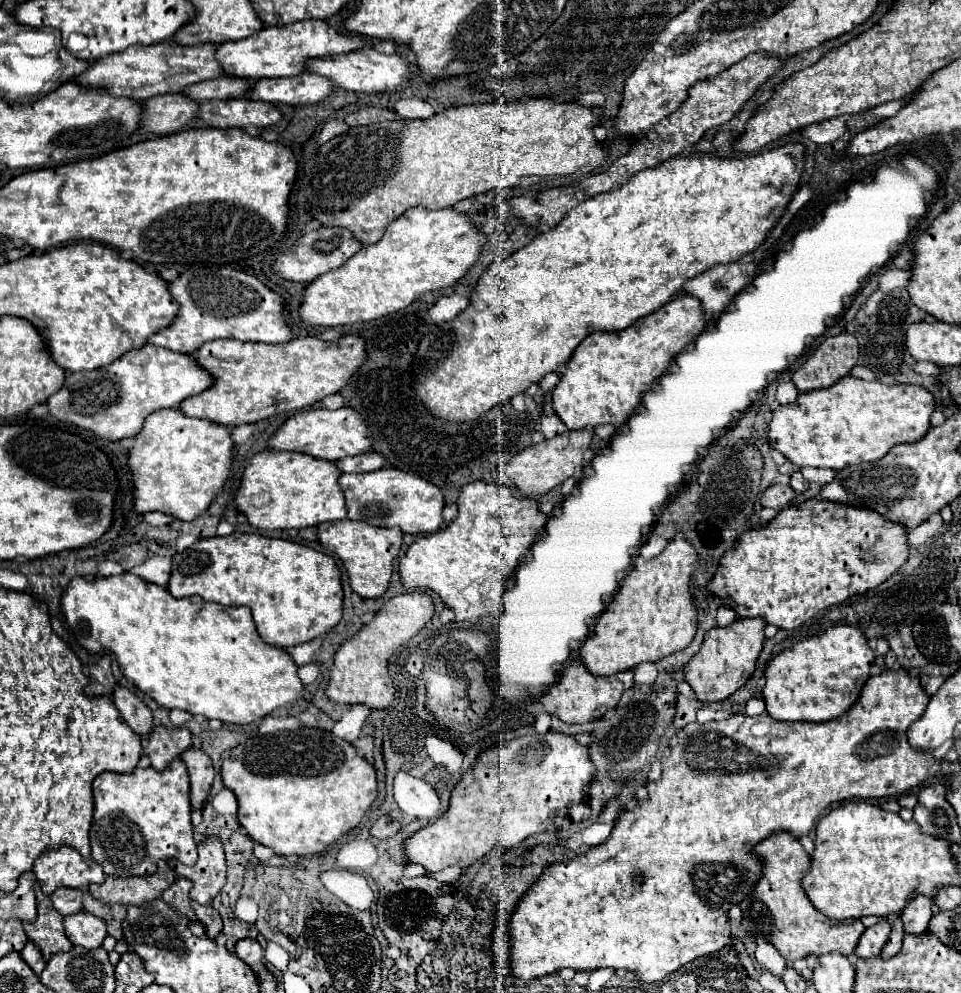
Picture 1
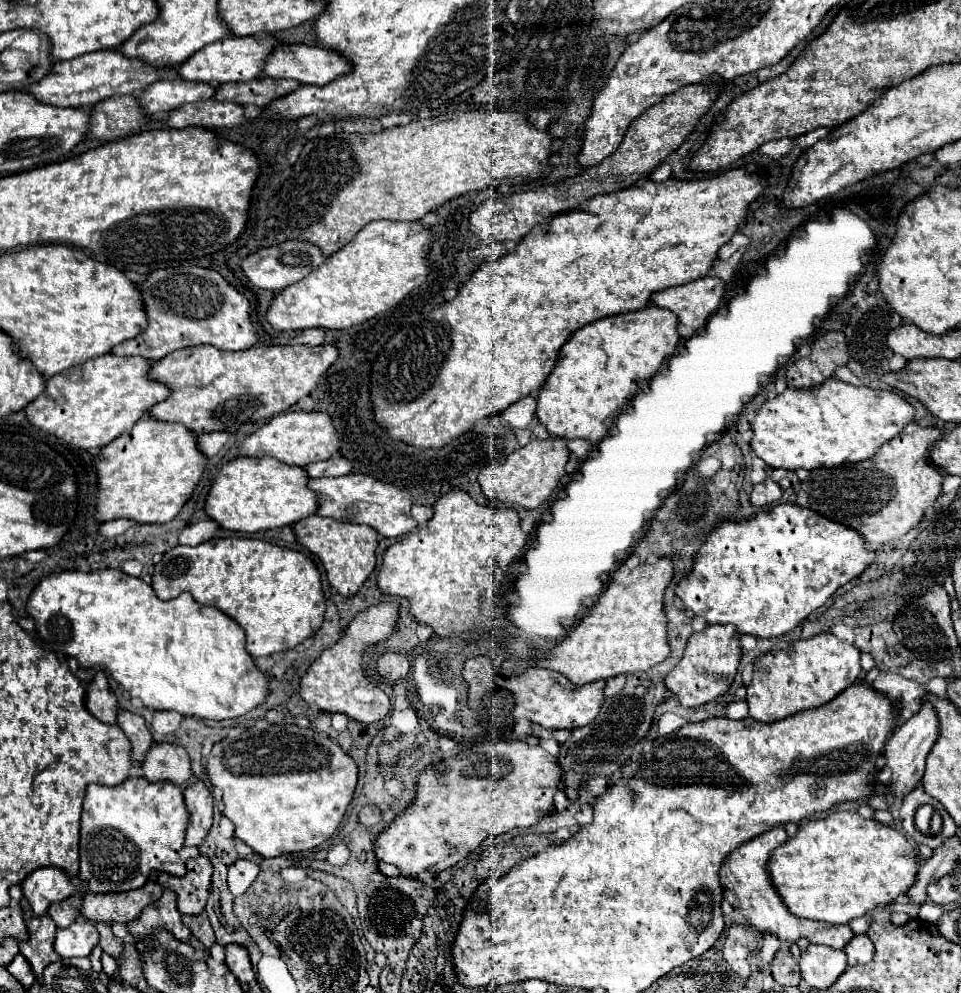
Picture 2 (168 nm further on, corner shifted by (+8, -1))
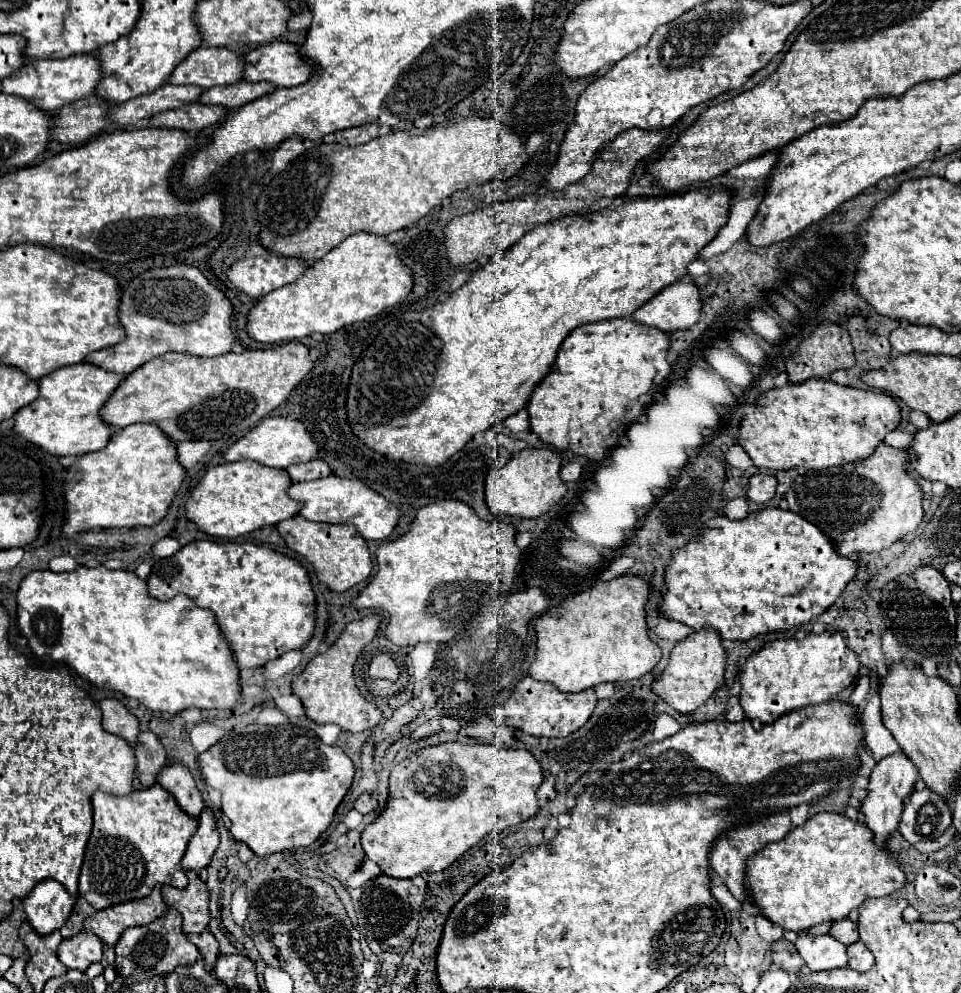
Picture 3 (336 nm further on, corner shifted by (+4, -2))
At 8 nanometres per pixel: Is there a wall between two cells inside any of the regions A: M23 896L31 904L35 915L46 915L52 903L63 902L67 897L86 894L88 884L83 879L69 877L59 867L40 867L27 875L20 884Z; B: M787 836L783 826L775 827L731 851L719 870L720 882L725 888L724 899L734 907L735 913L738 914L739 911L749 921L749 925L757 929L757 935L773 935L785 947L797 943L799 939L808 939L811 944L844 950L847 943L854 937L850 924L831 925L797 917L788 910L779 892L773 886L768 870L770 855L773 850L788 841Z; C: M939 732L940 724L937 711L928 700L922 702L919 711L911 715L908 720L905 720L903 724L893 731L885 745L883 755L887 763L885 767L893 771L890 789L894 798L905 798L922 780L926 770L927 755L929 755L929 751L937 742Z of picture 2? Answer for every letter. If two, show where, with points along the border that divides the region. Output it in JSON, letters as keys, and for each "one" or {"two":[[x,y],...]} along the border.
{"A":"one","B":"one","C":"one"}

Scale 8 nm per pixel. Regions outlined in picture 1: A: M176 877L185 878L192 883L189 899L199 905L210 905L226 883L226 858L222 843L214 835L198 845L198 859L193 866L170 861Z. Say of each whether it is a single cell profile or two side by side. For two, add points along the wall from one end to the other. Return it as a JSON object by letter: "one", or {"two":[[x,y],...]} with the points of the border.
{"A":"one"}

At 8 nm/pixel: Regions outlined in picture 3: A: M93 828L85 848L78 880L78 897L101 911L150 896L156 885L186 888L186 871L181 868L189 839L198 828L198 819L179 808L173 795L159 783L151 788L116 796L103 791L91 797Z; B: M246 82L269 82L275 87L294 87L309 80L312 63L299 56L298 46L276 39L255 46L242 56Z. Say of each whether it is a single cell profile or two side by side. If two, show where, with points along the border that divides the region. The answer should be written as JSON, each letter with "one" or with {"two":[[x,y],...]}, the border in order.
{"A":"one","B":"one"}

